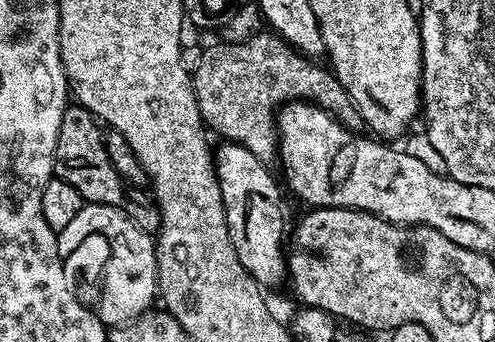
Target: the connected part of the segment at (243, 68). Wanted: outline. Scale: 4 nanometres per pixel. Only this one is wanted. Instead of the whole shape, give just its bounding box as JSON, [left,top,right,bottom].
[191,32,361,160]

